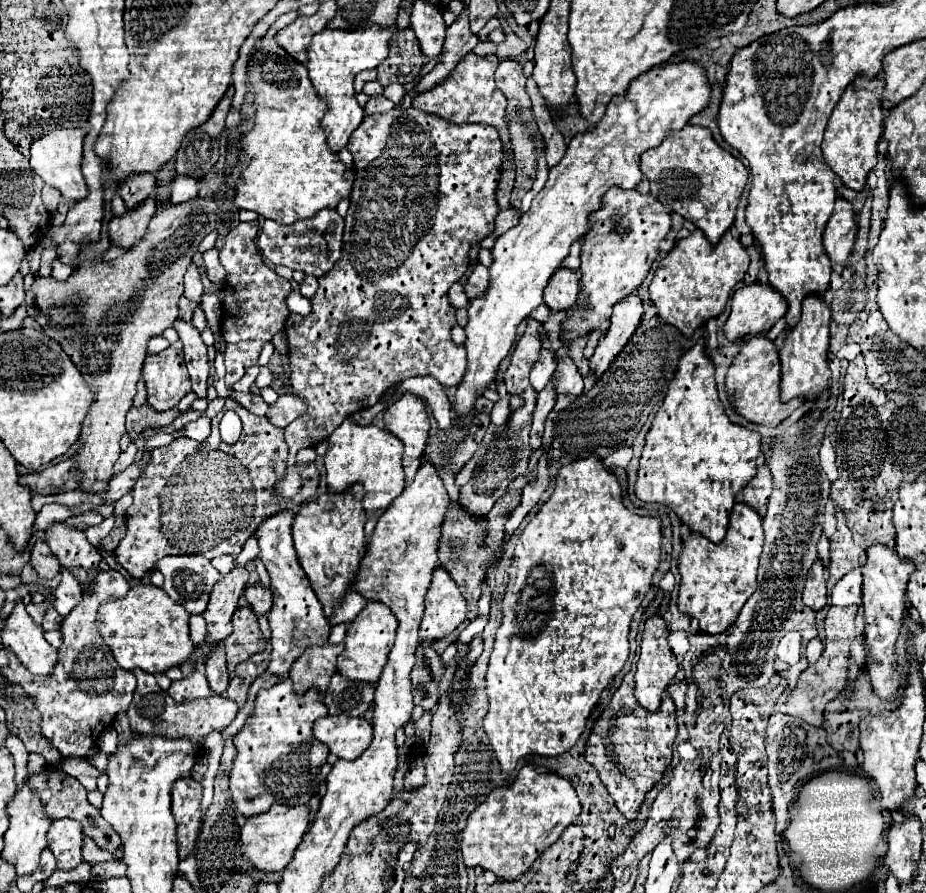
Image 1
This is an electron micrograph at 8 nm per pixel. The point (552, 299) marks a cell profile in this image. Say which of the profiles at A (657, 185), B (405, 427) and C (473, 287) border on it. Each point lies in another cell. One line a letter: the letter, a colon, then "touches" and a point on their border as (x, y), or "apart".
A: apart
B: apart
C: apart

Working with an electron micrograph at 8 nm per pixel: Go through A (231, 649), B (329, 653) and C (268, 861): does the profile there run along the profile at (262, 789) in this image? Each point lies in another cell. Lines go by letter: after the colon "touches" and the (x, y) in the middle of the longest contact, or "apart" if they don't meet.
A: apart
B: touches (303, 691)
C: touches (278, 803)

